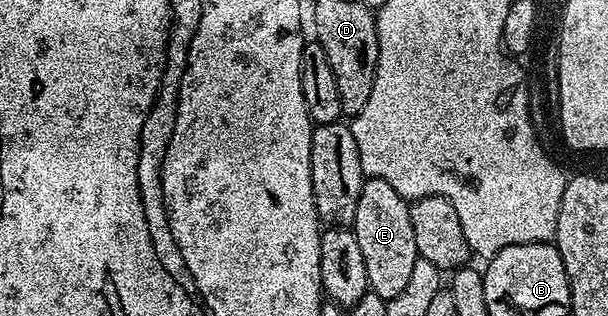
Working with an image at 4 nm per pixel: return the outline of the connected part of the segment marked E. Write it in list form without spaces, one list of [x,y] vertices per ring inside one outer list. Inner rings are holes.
[[[366,178],[360,188],[352,231],[364,255],[364,268],[368,268],[369,291],[382,299],[397,296],[404,289],[419,258],[409,216],[410,205],[392,184],[379,178]]]

